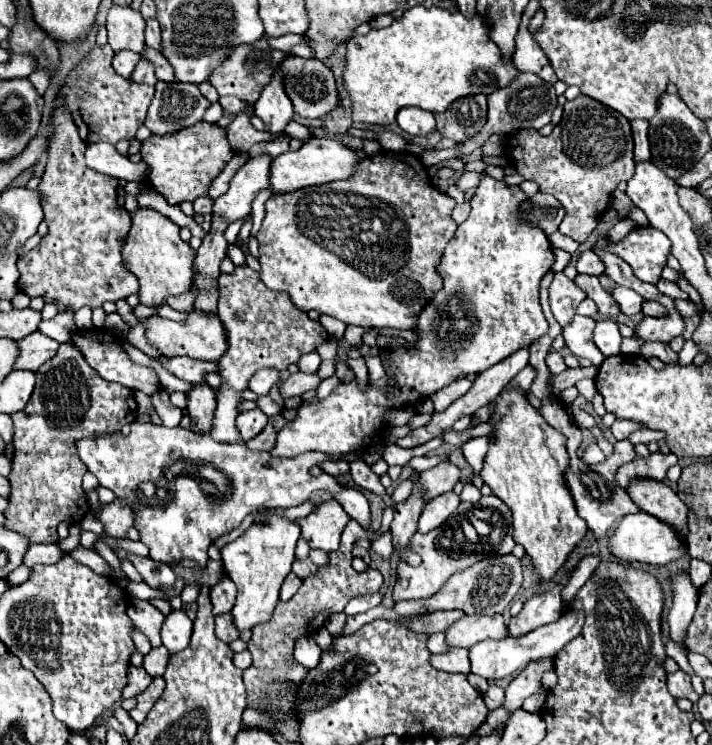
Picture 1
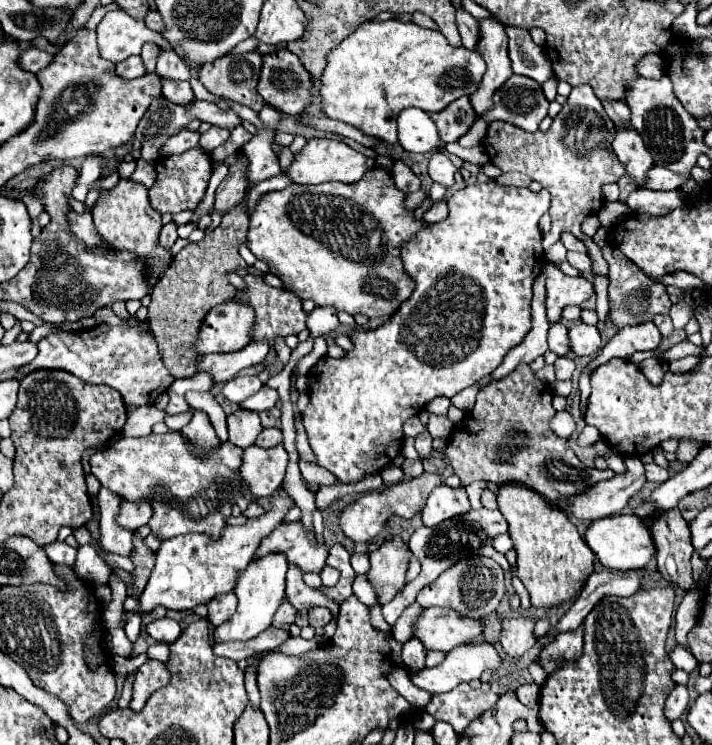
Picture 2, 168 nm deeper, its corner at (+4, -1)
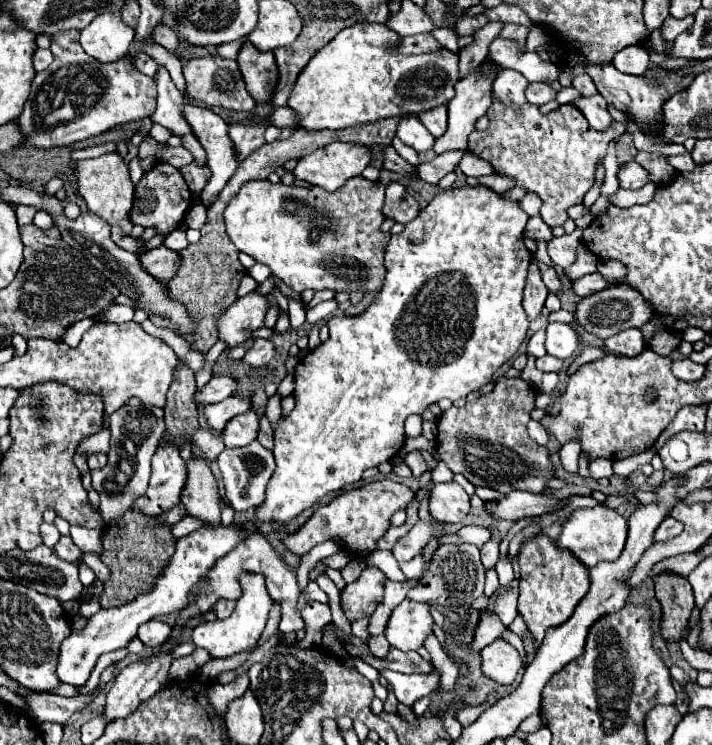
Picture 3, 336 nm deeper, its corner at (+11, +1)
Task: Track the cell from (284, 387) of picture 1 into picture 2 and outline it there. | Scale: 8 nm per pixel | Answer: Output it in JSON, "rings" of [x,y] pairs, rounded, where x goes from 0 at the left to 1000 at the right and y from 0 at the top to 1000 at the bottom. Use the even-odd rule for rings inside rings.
{"rings":[[[369,517],[369,519],[364,522],[364,528],[358,528],[355,533],[350,533],[350,536],[344,536],[344,538],[338,538],[336,544],[338,544],[341,549],[353,549],[353,552],[367,554],[367,552],[383,549],[389,538],[392,538],[389,525],[381,522],[381,519],[375,519],[375,517]]]}

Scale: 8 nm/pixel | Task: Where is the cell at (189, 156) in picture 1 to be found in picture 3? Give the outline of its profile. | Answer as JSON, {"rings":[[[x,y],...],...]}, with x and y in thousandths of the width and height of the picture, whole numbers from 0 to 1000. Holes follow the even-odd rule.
{"rings":[[[219,219],[208,232],[199,235],[191,248],[191,272],[185,275],[185,299],[205,305],[216,305],[222,313],[236,315],[250,307],[258,297],[258,286],[270,272],[270,262],[264,256],[261,243],[253,230],[236,219]]]}

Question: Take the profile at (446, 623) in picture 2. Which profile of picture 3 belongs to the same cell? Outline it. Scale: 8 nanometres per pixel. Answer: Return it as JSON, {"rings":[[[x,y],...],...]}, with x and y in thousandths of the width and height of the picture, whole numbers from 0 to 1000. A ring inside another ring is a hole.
{"rings":[[[567,804],[548,826],[542,839],[542,858],[548,868],[562,874],[590,871],[596,858],[607,850],[607,828],[601,809],[584,809]]]}

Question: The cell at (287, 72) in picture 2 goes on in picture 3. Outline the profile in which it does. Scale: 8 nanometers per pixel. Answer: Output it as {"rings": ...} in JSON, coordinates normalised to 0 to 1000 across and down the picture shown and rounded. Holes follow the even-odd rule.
{"rings":[[[346,52],[331,77],[337,98],[346,111],[346,122],[360,138],[376,138],[382,133],[390,95],[382,71],[368,71]]]}

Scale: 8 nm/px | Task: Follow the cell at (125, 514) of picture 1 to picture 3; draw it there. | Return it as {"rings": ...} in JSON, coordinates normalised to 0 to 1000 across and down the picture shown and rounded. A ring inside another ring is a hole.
{"rings":[[[242,595],[219,605],[212,619],[212,639],[202,667],[188,672],[188,681],[205,691],[222,691],[253,675],[253,662],[261,648],[261,621]]]}

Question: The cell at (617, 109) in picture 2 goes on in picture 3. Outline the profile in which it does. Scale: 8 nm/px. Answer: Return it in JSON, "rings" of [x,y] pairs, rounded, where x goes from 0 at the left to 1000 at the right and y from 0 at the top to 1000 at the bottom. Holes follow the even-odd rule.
{"rings":[[[812,101],[812,103],[806,103],[803,114],[806,114],[820,130],[829,130],[829,128],[837,125],[837,117],[834,117],[834,111],[831,111],[831,106],[829,106],[826,101]]]}

